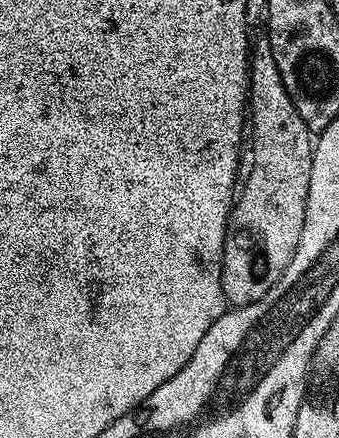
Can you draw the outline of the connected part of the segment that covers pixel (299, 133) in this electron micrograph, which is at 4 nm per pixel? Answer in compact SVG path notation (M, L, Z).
M259 35L256 41L254 38L253 44L250 46L247 84L249 86L251 170L247 173L247 182L244 185L242 182L241 188L238 190L237 200L234 202L231 215L227 219L227 234L223 244L223 293L227 296L228 302L235 307L248 305L261 299L261 295L265 295L265 291L269 291L273 287L273 283L277 283L277 279L281 279L281 275L285 275L285 271L289 267L289 259L293 259L293 251L297 251L297 243L301 239L301 227L305 227L305 203L309 199L309 171L311 170L311 151L313 148L313 134L307 128L305 119L301 119L301 115L297 115L297 107L293 107L293 99L289 99L289 95L285 91L285 83L281 83L281 71L277 71L277 59L273 59L271 44L265 35Z

